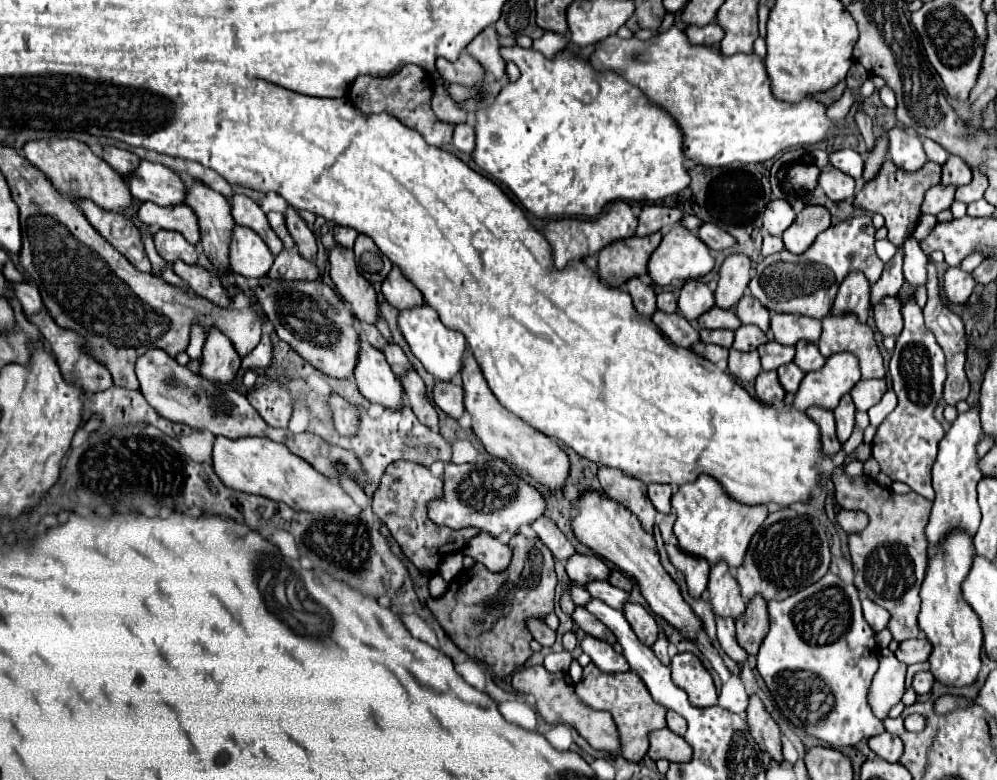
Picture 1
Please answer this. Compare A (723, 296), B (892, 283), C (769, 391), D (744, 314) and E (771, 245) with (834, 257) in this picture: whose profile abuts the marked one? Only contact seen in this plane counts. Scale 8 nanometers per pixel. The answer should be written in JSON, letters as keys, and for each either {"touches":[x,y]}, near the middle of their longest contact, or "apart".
{"A":{"touches":[748,282]},"B":{"touches":[880,275]},"C":"apart","D":{"touches":[760,302]},"E":{"touches":[774,253]}}

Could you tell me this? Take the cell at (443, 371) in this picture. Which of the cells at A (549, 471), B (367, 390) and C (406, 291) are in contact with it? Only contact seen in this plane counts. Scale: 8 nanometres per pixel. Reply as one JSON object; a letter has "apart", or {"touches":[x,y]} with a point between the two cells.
{"A":{"touches":[462,362]},"B":"apart","C":{"touches":[412,307]}}

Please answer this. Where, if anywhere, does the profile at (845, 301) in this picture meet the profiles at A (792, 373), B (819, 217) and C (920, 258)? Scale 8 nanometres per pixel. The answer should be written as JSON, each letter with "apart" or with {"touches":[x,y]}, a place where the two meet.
{"A":"apart","B":"apart","C":"apart"}

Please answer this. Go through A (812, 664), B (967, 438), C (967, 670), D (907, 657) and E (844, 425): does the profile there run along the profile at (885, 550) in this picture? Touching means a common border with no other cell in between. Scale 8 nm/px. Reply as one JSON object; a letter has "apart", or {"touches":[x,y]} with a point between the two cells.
{"A":{"touches":[857,590]},"B":{"touches":[925,526]},"C":{"touches":[919,594]},"D":{"touches":[909,638]},"E":"apart"}

